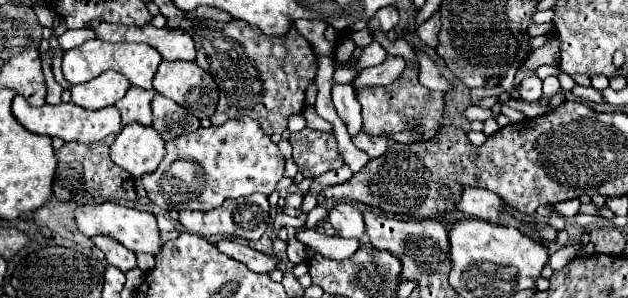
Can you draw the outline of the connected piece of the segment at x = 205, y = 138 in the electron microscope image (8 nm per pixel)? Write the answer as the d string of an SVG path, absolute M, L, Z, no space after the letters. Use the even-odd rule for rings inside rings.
M249 117L243 121L227 121L221 127L209 127L203 129L199 127L197 131L189 133L189 135L181 135L173 141L165 143L167 147L167 155L161 161L161 165L153 171L143 175L143 187L147 191L147 197L159 205L165 211L181 211L181 209L215 209L219 207L225 199L239 199L243 195L251 195L251 193L263 193L263 195L271 195L275 191L275 185L279 183L279 179L283 177L283 169L285 169L285 159L281 155L281 151L277 149L275 143L271 143L271 139L261 131L257 121L251 121ZM183 163L191 167L191 175L183 175L177 173L175 165ZM177 205L211 205L211 207L177 207Z

